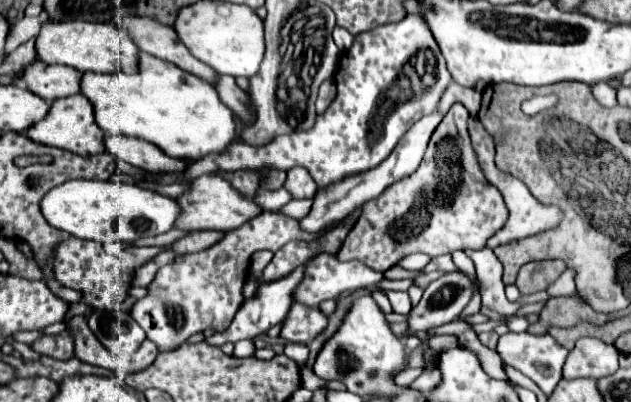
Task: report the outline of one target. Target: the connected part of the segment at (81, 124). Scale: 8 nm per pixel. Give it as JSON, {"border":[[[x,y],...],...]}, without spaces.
{"border":[[[72,95],[72,97],[66,97],[66,99],[54,101],[46,119],[32,125],[26,131],[26,135],[36,143],[52,145],[52,147],[58,147],[58,149],[68,149],[68,151],[78,153],[78,155],[98,155],[100,151],[106,149],[104,147],[106,133],[96,125],[92,103],[84,95]]]}

